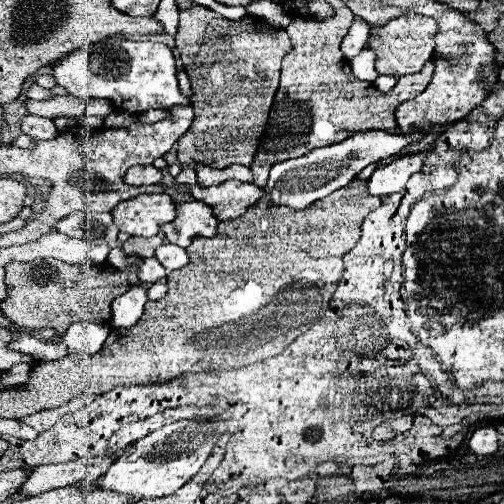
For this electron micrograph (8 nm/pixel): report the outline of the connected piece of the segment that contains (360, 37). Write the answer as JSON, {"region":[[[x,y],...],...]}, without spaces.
{"region":[[[354,18],[354,22],[352,22],[348,34],[346,34],[346,46],[340,48],[346,60],[358,56],[358,52],[360,52],[362,48],[366,48],[366,42],[368,42],[368,36],[370,36],[370,30],[372,30],[370,24],[366,24],[366,22],[360,20],[360,18]]]}

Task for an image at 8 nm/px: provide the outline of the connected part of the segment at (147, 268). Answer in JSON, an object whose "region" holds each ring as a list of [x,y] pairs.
{"region":[[[154,256],[152,258],[144,258],[138,264],[138,278],[142,282],[154,284],[154,282],[160,282],[160,280],[166,278],[166,270],[160,266],[160,262]]]}

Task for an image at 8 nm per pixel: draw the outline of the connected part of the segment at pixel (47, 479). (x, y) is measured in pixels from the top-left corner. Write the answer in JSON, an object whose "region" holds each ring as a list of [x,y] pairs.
{"region":[[[92,456],[92,458],[76,458],[64,464],[48,464],[36,466],[24,486],[20,488],[22,496],[36,496],[48,490],[64,488],[68,484],[76,484],[80,480],[94,482],[98,480],[108,466],[116,460],[116,456]]]}

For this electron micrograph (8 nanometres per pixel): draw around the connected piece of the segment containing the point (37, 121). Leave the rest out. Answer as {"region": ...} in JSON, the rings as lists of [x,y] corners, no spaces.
{"region":[[[24,116],[20,122],[20,128],[24,134],[36,138],[36,140],[50,140],[58,136],[58,130],[50,118],[42,116]]]}

